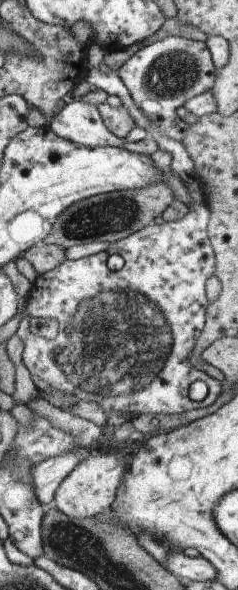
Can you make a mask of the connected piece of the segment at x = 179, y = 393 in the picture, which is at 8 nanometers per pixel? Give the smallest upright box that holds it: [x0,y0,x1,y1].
[16,66,222,418]

